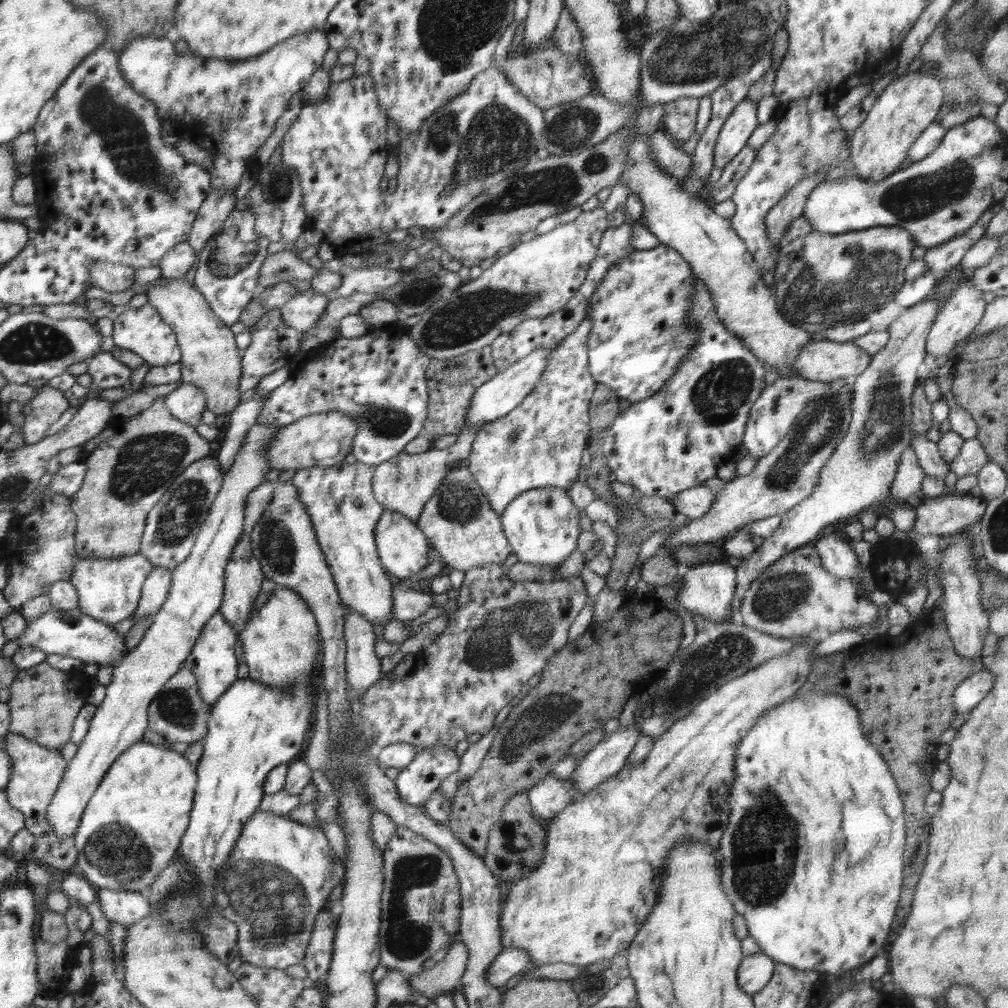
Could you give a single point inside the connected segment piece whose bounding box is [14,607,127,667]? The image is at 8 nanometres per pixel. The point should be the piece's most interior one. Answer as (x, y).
(72, 632)

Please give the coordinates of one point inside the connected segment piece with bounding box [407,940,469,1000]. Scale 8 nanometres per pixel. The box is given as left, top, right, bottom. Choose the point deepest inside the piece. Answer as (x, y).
(444, 976)

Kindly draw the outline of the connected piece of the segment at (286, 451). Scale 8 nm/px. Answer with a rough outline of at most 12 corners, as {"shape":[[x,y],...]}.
{"shape":[[338,411],[284,425],[267,444],[274,470],[328,467],[357,433]]}

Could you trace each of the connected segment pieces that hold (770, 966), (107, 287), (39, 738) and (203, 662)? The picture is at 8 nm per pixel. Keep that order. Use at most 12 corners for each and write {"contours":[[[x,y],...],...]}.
{"contours":[[[764,953],[745,956],[737,983],[749,995],[760,992],[776,962]],[[91,265],[91,284],[106,292],[131,288],[135,267]],[[46,660],[10,688],[10,732],[53,751],[87,699]],[[216,612],[187,667],[210,706],[235,684],[236,630]]]}

